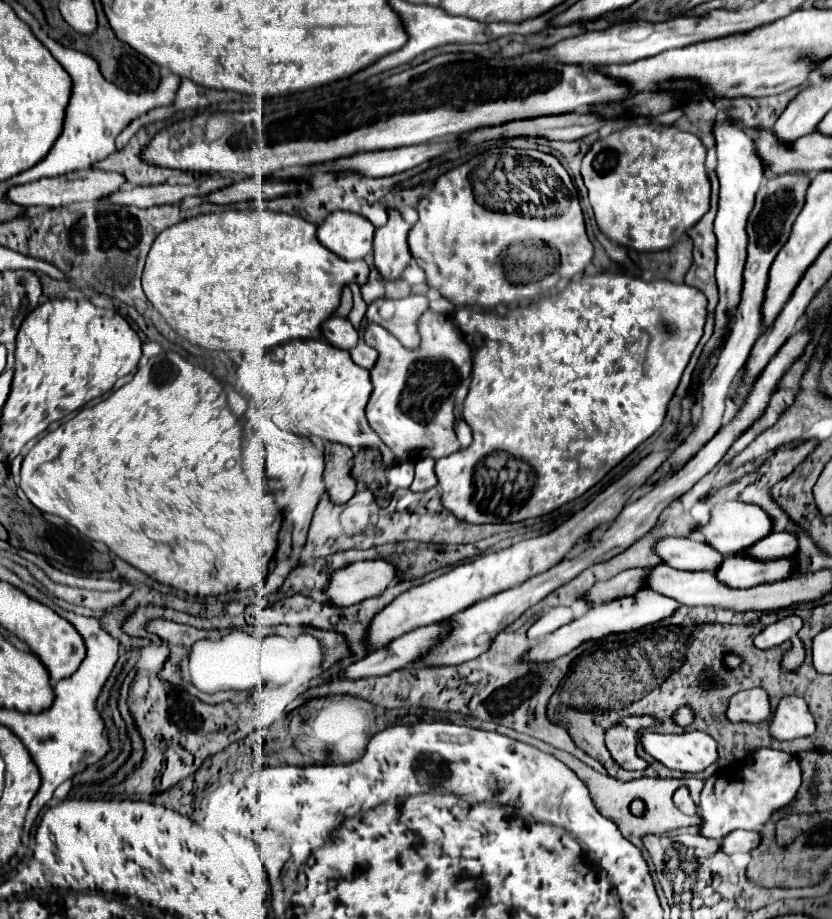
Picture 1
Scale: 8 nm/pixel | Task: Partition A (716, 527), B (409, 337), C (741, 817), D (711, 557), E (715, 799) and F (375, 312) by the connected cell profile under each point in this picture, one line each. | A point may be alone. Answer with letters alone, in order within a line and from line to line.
A
B F
C E
D

